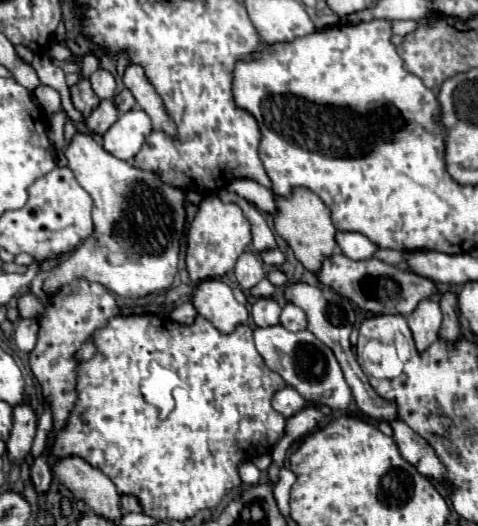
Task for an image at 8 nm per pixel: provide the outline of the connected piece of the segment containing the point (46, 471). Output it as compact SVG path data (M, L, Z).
M40 456L34 460L34 464L30 468L30 478L32 478L32 484L38 494L48 492L50 482L52 482L52 468L50 468L50 462L46 456Z

